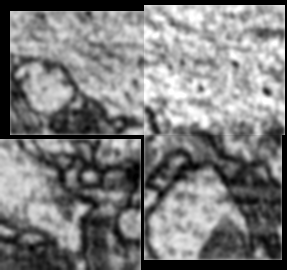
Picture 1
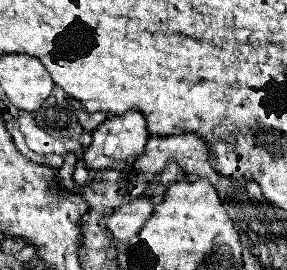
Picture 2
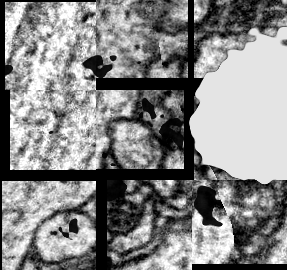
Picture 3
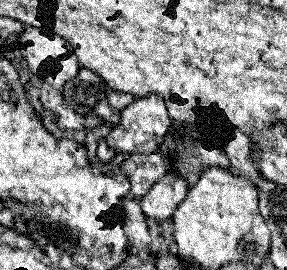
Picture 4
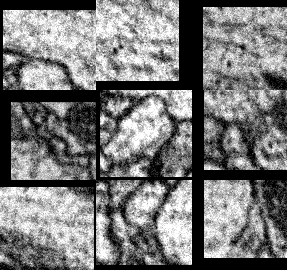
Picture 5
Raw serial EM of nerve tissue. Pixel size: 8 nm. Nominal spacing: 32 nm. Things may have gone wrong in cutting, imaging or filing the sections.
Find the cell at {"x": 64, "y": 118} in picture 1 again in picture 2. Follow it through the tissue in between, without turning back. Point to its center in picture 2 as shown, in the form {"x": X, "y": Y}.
{"x": 56, "y": 117}

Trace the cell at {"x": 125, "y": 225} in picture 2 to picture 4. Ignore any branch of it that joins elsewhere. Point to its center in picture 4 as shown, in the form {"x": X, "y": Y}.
{"x": 161, "y": 204}

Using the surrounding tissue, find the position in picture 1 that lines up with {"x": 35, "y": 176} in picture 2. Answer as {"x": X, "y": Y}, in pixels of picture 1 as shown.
{"x": 45, "y": 175}

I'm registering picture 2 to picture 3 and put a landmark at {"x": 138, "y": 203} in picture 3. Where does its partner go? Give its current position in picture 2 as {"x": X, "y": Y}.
{"x": 72, "y": 132}

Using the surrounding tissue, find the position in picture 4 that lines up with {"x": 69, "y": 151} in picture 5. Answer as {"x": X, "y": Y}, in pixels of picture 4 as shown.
{"x": 65, "y": 123}

